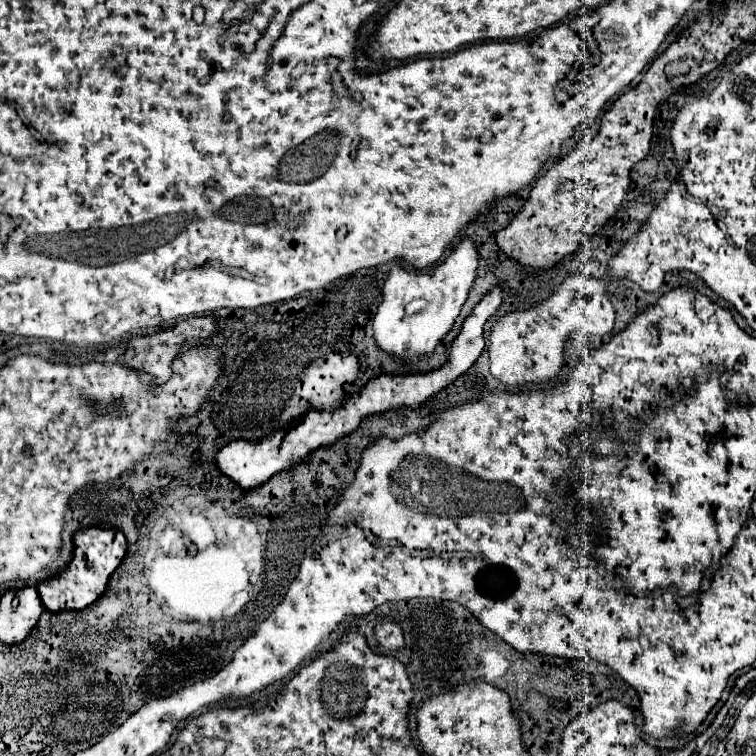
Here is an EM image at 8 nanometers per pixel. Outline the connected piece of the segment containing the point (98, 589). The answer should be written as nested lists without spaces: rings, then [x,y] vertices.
[[[92,527],[92,531],[76,531],[72,565],[68,565],[54,579],[38,585],[38,593],[44,607],[52,613],[60,613],[60,611],[80,611],[92,605],[106,591],[108,579],[122,563],[126,549],[128,549],[126,537],[120,531],[96,531],[96,527]]]

